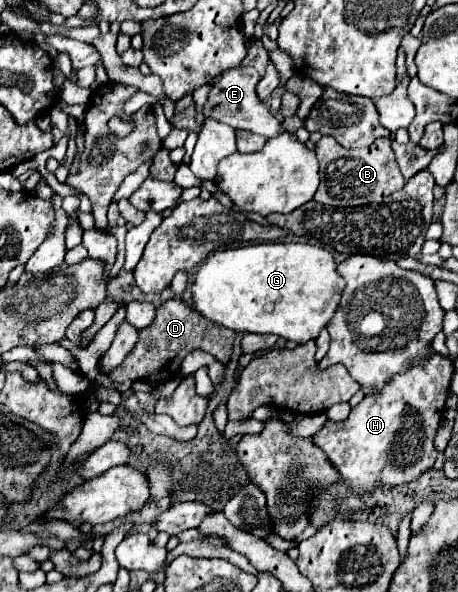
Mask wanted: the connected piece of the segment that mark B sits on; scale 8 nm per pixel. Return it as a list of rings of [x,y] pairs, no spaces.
[[[322,136],[316,156],[320,160],[320,188],[314,200],[324,206],[364,206],[370,202],[380,202],[404,186],[404,178],[398,170],[388,138],[380,138],[366,148],[348,150],[332,140],[332,136]]]

